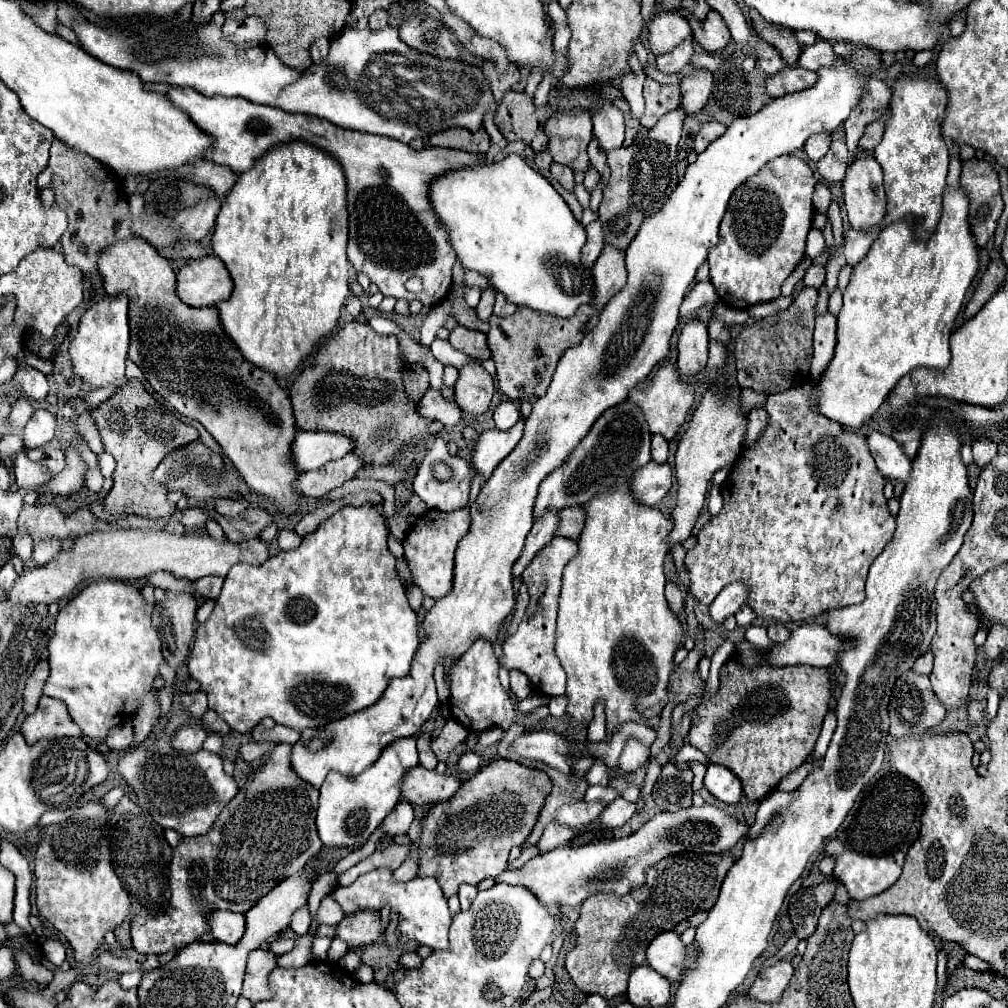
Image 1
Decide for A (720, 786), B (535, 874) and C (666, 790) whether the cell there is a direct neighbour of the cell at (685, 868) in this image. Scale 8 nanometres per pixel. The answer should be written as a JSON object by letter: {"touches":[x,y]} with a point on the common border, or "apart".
{"A":"apart","B":{"touches":[647,869]},"C":"apart"}

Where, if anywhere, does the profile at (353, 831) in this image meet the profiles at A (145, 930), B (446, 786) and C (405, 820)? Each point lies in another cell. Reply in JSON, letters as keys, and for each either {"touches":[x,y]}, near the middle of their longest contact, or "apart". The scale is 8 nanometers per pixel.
{"A":{"touches":[315,820]},"B":{"touches":[402,780]},"C":{"touches":[389,813]}}

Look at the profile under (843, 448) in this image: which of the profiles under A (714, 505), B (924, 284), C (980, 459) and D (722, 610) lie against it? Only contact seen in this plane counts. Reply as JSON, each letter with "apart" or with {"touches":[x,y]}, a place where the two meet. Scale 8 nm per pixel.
{"A":{"touches":[722,502]},"B":{"touches":[834,421]},"C":"apart","D":{"touches":[731,583]}}

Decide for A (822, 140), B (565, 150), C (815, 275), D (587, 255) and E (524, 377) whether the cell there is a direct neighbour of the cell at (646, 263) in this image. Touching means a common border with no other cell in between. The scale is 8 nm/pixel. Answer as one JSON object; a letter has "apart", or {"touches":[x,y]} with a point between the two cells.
{"A":{"touches":[813,135]},"B":"apart","C":"apart","D":"apart","E":{"touches":[565,351]}}

